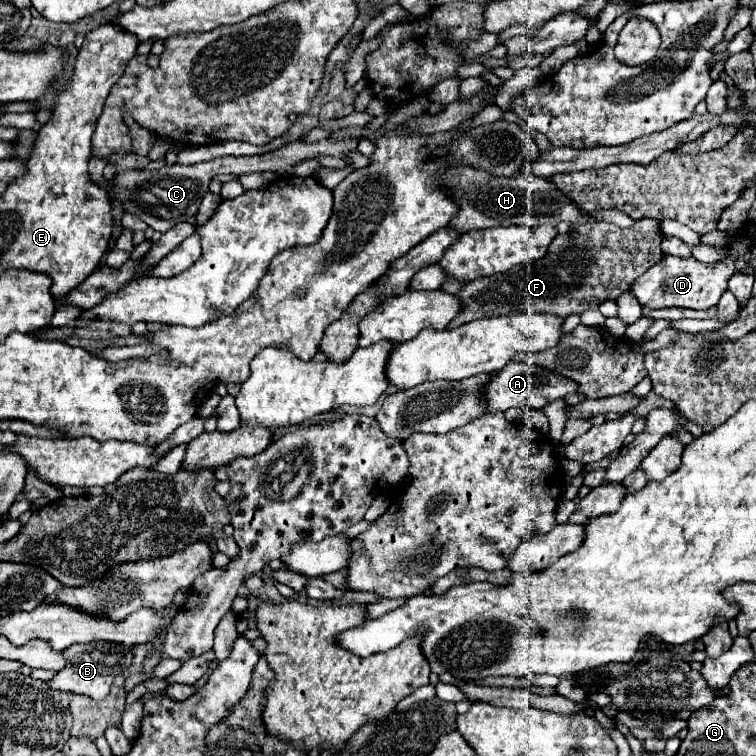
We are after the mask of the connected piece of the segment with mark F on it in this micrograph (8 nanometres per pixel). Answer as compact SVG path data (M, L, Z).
M641 219L629 229L621 229L603 221L573 227L575 237L571 239L569 249L561 253L549 253L541 261L517 265L511 271L463 285L457 293L461 311L447 329L459 327L473 319L515 313L549 313L563 319L569 315L579 315L587 309L597 309L605 299L617 299L633 285L637 277L641 277L665 257L661 249L663 233L659 223L653 219Z

